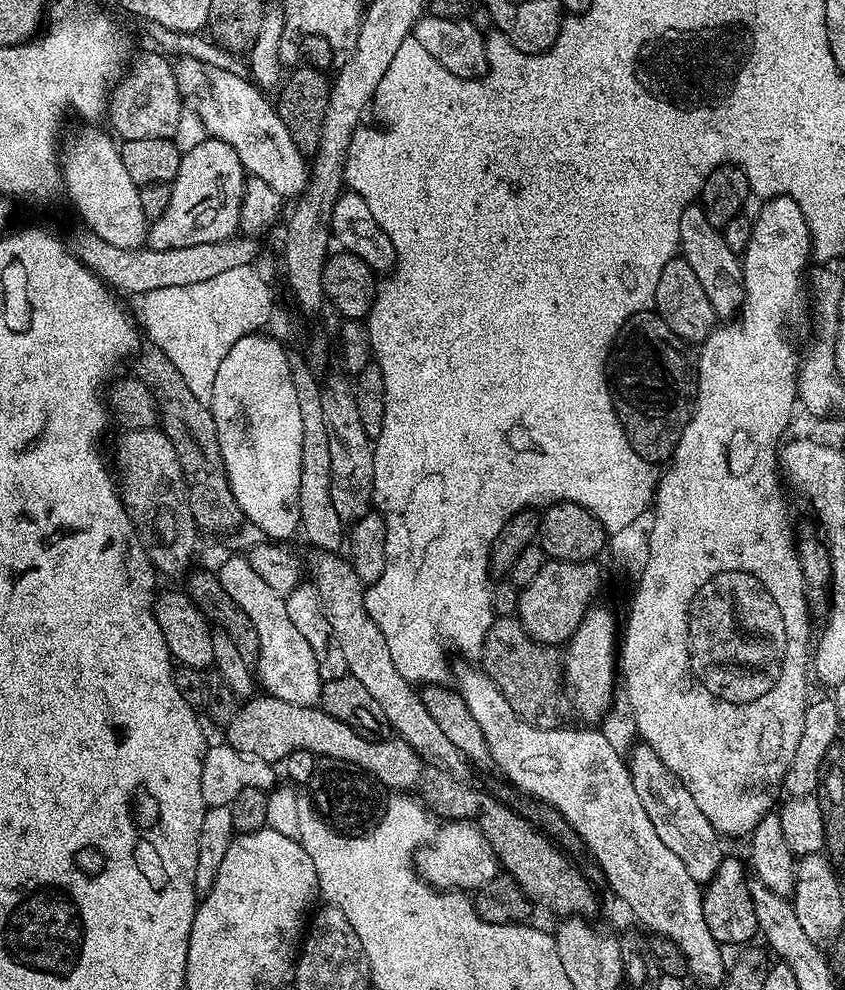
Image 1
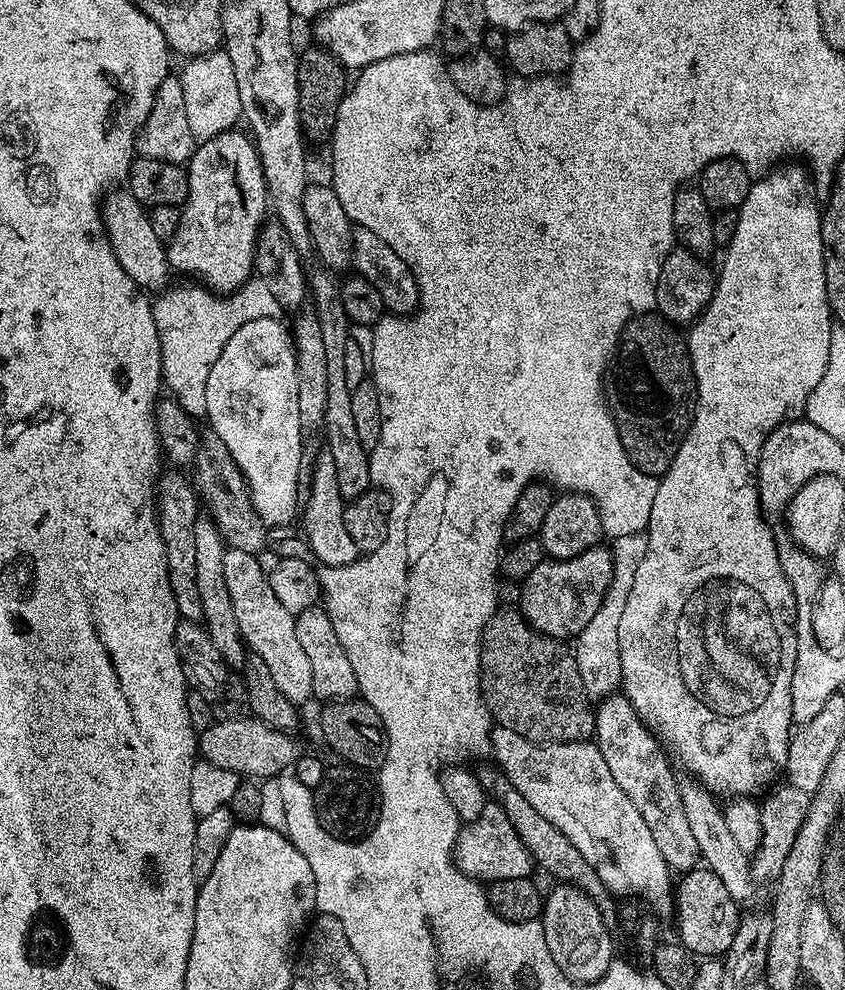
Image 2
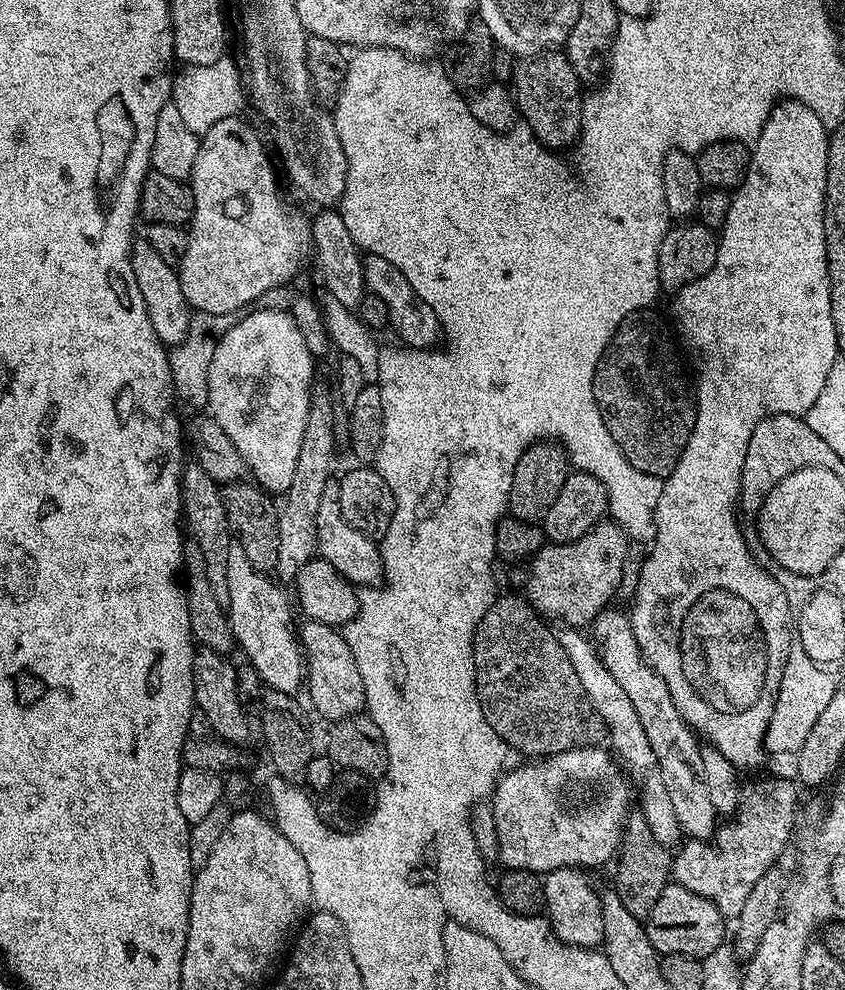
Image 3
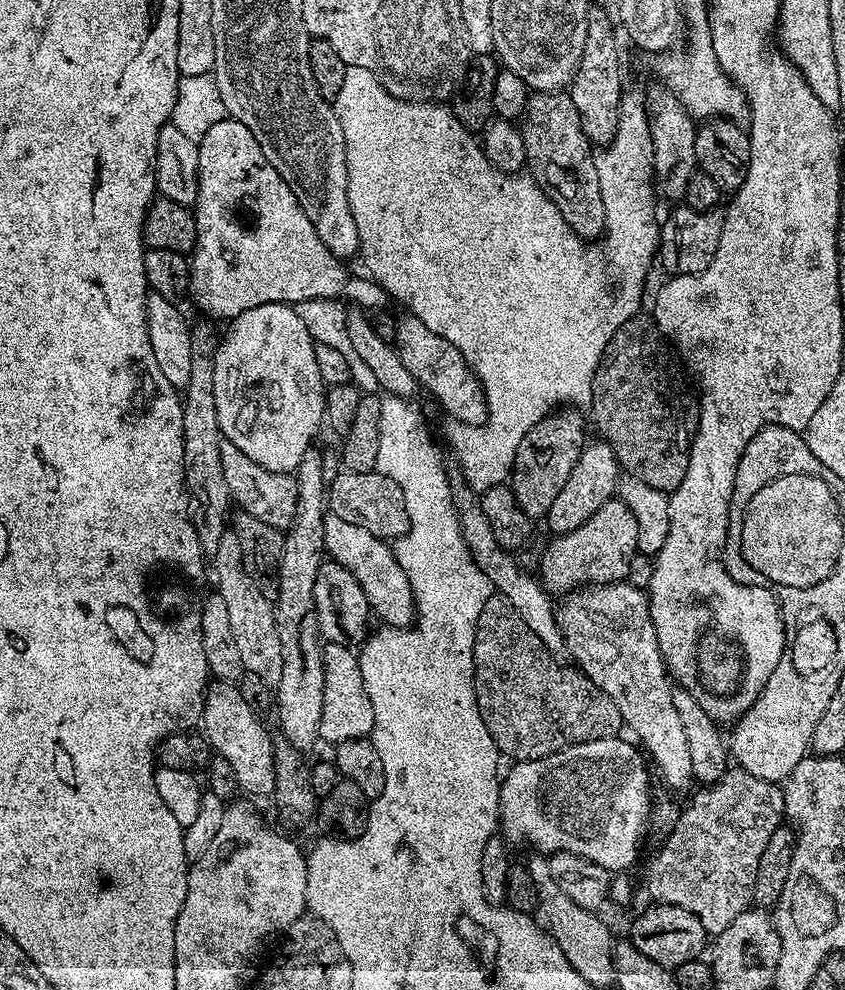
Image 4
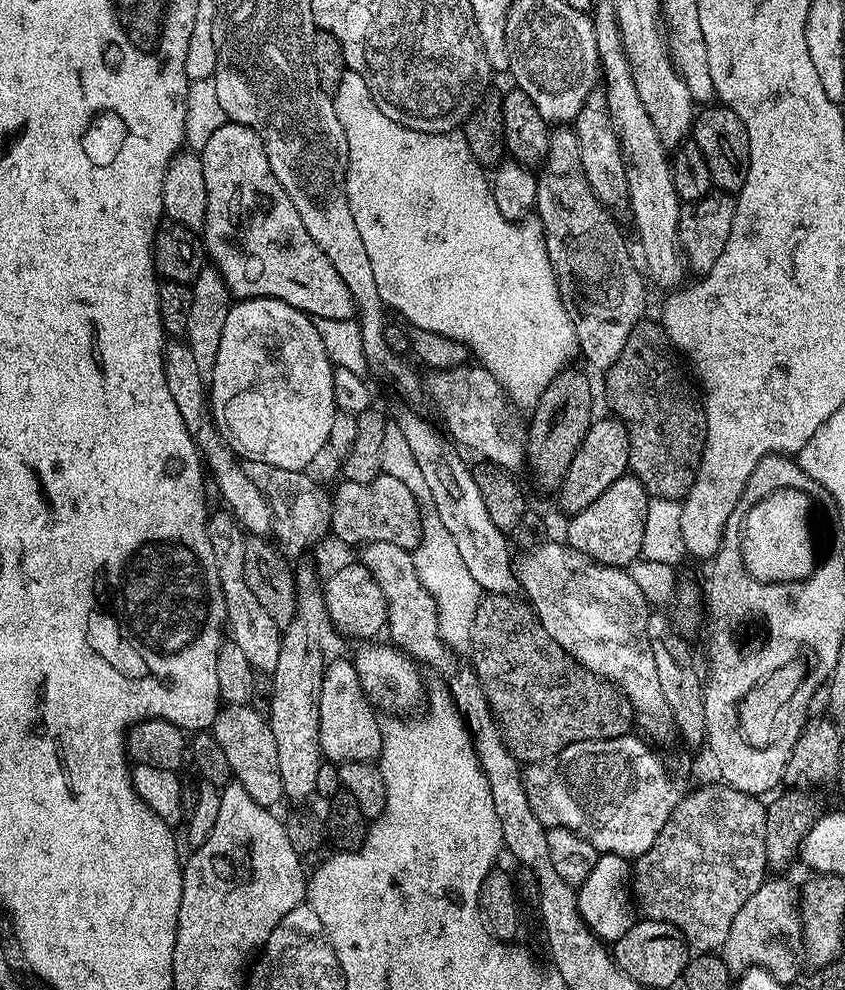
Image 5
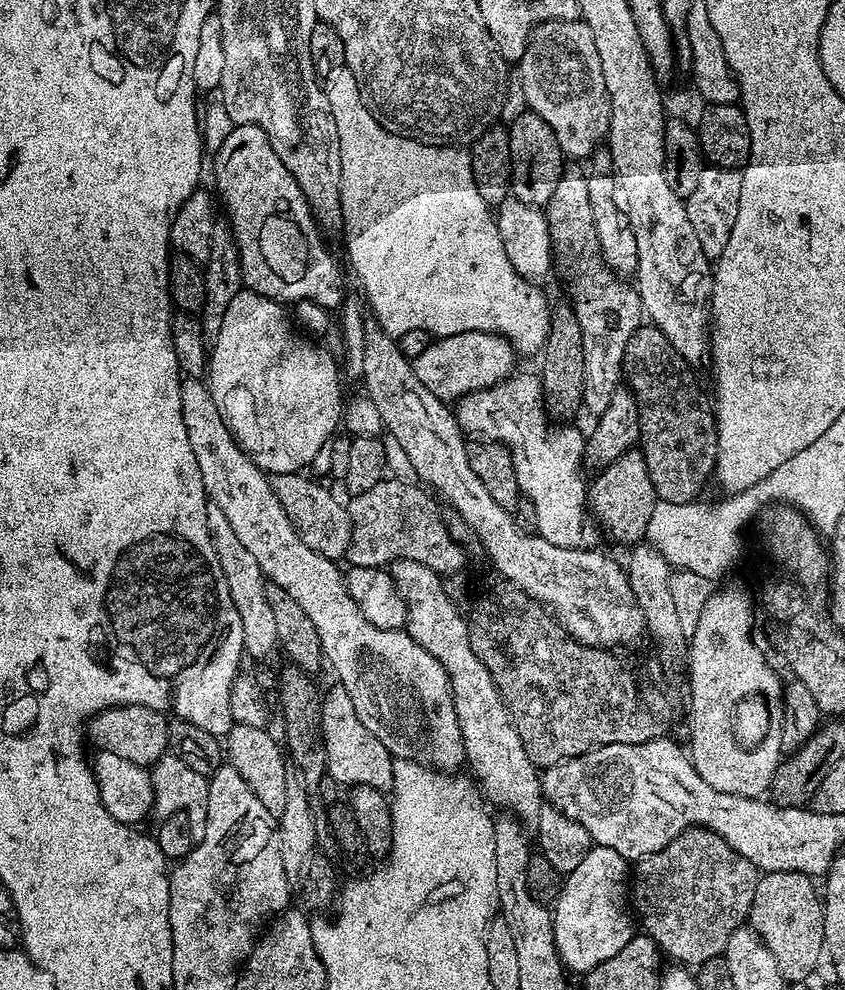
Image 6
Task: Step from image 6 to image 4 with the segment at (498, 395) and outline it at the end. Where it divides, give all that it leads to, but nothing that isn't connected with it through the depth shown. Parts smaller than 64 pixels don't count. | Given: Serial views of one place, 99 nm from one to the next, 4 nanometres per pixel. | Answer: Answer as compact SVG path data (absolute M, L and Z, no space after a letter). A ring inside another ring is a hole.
M411 314L401 315L396 322L396 338L394 347L402 358L402 366L410 370L421 389L426 388L453 417L453 421L462 424L480 426L487 421L488 407L484 401L484 391L471 366L462 358L458 346L446 342L426 322L422 322Z

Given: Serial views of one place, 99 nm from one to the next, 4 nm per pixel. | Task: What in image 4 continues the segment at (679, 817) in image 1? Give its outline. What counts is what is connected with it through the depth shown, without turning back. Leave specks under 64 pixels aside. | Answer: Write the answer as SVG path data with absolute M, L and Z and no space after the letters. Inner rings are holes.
M472 502L465 508L461 507L458 515L460 529L466 538L466 546L472 551L474 562L480 567L482 574L486 574L486 578L490 578L493 589L499 595L510 598L510 606L514 606L514 610L520 615L522 622L526 622L526 626L530 626L530 630L534 630L534 634L538 634L542 646L546 646L546 650L550 650L550 654L556 660L563 661L569 653L568 647L564 645L562 630L556 621L553 597L545 592L543 584L533 573L531 576L530 573L523 572L512 561L513 553L507 552L505 548L500 548L498 542L494 542L494 534L490 531L490 522L486 522L486 514L480 508L479 503Z

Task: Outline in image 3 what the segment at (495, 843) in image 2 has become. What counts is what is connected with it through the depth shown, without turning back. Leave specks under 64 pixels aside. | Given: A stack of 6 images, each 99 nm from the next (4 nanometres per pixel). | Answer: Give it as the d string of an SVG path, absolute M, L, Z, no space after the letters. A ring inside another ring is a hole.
M593 746L590 748L571 748L565 752L559 752L553 756L533 759L531 762L524 762L521 768L505 771L501 775L500 781L496 783L496 790L490 797L490 807L492 809L492 817L496 823L498 832L498 842L500 843L500 859L499 863L505 869L516 869L518 871L530 871L537 874L547 874L558 870L559 868L577 868L581 866L583 869L596 868L599 864L604 864L608 859L617 855L618 849L621 847L621 837L625 829L626 817L630 812L628 806L628 788L630 792L630 784L626 779L625 773L622 771L619 763L614 759L613 753L604 746Z

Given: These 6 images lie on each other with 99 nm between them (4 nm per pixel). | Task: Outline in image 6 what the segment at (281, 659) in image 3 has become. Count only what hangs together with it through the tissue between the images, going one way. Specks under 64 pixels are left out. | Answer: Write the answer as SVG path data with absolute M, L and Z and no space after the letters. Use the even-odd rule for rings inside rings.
M209 503L206 510L206 526L210 530L210 542L214 546L214 554L218 554L218 562L222 566L222 578L226 578L226 586L230 590L230 598L234 598L238 614L242 618L242 638L244 650L249 657L268 656L277 651L278 629L274 623L274 613L270 610L270 602L266 598L266 578L255 560L254 554L246 550L245 544L234 534L226 514L218 510L218 506Z

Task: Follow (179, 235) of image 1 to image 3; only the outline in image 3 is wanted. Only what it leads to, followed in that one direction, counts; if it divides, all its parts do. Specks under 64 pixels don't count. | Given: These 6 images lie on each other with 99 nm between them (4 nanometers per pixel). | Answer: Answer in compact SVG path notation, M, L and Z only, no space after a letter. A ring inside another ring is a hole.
M222 118L222 122L210 126L210 130L200 136L190 187L194 194L194 214L187 229L186 254L178 265L182 294L186 294L189 309L206 316L232 316L252 306L247 304L255 300L257 303L272 288L293 283L292 279L299 274L304 259L311 252L313 255L312 226L308 216L306 218L288 208L280 193L272 160L259 134L244 118Z

